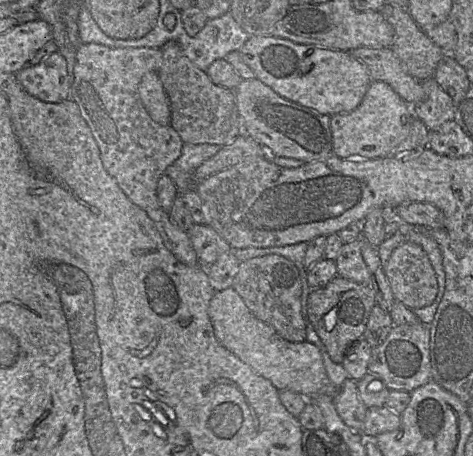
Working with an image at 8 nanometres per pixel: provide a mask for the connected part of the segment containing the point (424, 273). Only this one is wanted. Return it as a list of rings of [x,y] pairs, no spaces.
[[[406,241],[391,253],[384,268],[395,300],[411,310],[431,305],[438,293],[438,283],[435,271],[423,248]]]

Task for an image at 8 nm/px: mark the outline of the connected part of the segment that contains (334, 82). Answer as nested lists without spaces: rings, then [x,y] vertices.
[[[251,36],[239,51],[245,63],[255,73],[256,79],[283,98],[331,117],[354,111],[361,104],[372,82],[366,66],[349,52],[297,44],[272,36]]]

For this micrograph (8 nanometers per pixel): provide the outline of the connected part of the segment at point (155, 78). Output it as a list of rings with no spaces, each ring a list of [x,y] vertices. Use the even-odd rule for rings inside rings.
[[[147,72],[139,84],[139,94],[150,117],[162,126],[171,125],[171,106],[158,72]]]

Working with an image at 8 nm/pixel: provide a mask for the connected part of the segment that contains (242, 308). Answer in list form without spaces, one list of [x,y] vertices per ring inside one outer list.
[[[233,287],[215,291],[208,314],[221,345],[268,379],[279,391],[289,390],[306,399],[319,395],[337,395],[340,388],[329,379],[320,350],[307,341],[290,342],[280,337],[271,326],[250,311]]]

